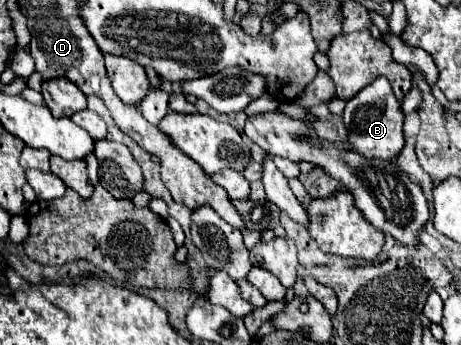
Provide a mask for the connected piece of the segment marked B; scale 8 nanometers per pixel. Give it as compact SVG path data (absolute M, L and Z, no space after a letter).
M376 78L376 82L360 90L356 98L350 98L342 118L348 128L348 144L362 156L378 156L382 160L390 160L404 148L404 112L400 110L400 100L396 100L396 96L392 94L392 86L386 78Z

